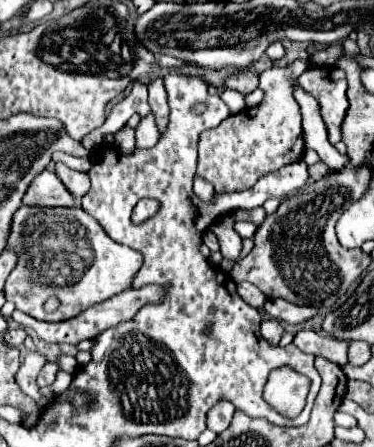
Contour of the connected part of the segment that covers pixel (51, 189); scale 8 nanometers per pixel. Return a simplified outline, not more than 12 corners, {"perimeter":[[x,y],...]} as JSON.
{"perimeter":[[48,168],[32,180],[28,206],[78,204]]}

